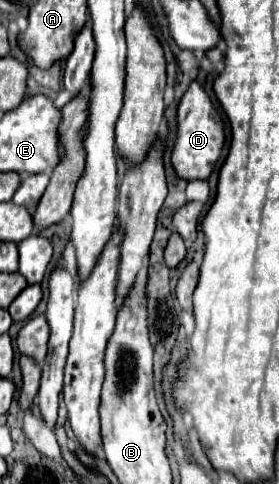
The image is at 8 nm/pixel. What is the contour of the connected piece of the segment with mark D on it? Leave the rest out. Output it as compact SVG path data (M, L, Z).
M191 82L177 106L177 140L171 152L171 166L175 174L183 180L191 180L191 178L205 180L213 172L221 156L223 142L225 142L225 132L223 132L223 120L219 112L211 104L203 88L197 82Z

